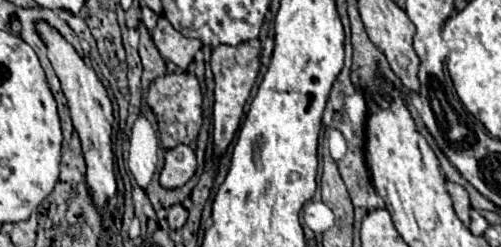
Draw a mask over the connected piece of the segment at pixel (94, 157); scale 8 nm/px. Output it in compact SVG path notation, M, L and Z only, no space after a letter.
M35 20L35 30L41 36L41 40L47 46L47 58L61 82L61 90L67 98L67 106L71 110L73 126L81 138L83 154L87 162L87 186L91 188L91 196L99 208L103 208L105 200L111 198L117 190L115 174L113 174L113 152L111 152L111 124L113 124L113 106L107 96L105 86L89 68L83 58L77 54L77 50L45 20Z

